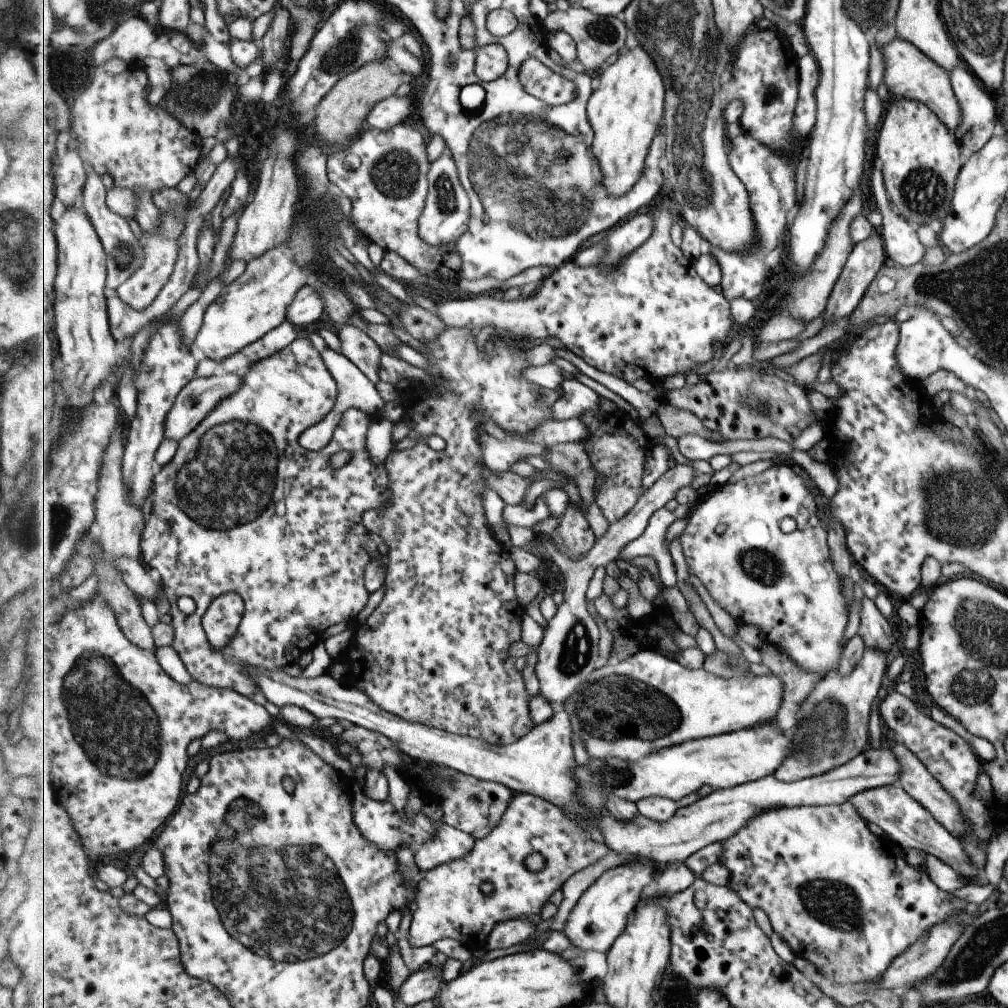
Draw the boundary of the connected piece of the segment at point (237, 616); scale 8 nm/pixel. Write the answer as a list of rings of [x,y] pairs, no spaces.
[[[236,592],[225,593],[212,601],[202,620],[212,652],[220,652],[235,638],[246,609],[245,601]]]

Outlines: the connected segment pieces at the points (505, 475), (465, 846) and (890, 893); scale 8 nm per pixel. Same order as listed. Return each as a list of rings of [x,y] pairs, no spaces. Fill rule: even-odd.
[[[487,464],[482,466],[481,472],[488,488],[498,493],[506,505],[520,505],[531,486],[527,478],[510,471],[494,473]]]
[[[425,800],[422,808],[435,827],[433,838],[424,842],[415,852],[414,858],[420,872],[432,871],[440,864],[461,859],[474,847],[477,840],[470,834],[449,826],[443,820],[442,806]]]
[[[845,802],[840,805],[801,805],[798,807],[779,807],[758,814],[731,838],[721,842],[723,854],[720,863],[724,864],[732,874],[731,887],[752,909],[763,909],[771,919],[774,932],[796,952],[797,957],[809,960],[817,970],[829,980],[846,985],[853,983],[878,983],[881,973],[910,944],[916,942],[925,931],[933,925],[947,921],[951,916],[957,917],[964,912],[968,904],[946,891],[940,890],[927,876],[923,868],[913,868],[904,859],[903,849],[887,836],[874,836],[867,829],[867,822],[861,817],[853,805]]]

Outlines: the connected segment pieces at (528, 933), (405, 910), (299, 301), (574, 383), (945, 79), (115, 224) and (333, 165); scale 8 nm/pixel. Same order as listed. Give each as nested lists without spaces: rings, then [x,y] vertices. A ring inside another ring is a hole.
[[[511,919],[500,923],[488,937],[485,950],[497,950],[497,948],[509,948],[517,944],[525,943],[536,931],[536,926],[527,919]]]
[[[409,902],[401,908],[403,920],[401,920],[401,924],[399,924],[397,945],[403,963],[411,974],[417,971],[426,962],[430,962],[431,958],[437,953],[437,950],[433,945],[415,947],[411,946],[409,943],[407,937],[412,915],[411,907],[408,907],[408,905],[410,905]]]
[[[307,285],[298,292],[294,303],[289,307],[287,322],[297,324],[297,326],[309,326],[317,322],[323,312],[325,312],[325,299],[317,287]]]
[[[577,378],[564,379],[562,388],[564,396],[552,406],[555,420],[566,421],[580,417],[601,404],[601,396]]]
[[[894,38],[879,48],[884,60],[882,81],[895,97],[905,97],[924,104],[951,131],[960,124],[960,106],[950,87],[949,75],[918,48],[903,39]]]
[[[89,170],[88,180],[84,188],[84,196],[81,204],[83,210],[88,213],[108,253],[108,280],[107,287],[117,290],[124,282],[133,276],[142,267],[146,259],[146,252],[136,234],[133,234],[126,218],[113,212],[107,204],[106,198],[109,191],[109,183],[93,170]]]
[[[407,122],[382,131],[365,127],[363,134],[358,136],[351,144],[335,149],[333,156],[328,158],[328,177],[332,186],[343,190],[352,204],[351,220],[356,229],[363,233],[372,244],[382,246],[386,251],[399,253],[409,264],[419,270],[435,272],[445,278],[458,278],[462,269],[462,256],[458,241],[452,242],[447,249],[442,245],[426,243],[417,232],[419,218],[425,210],[430,191],[429,156],[427,144],[419,130],[407,126]]]

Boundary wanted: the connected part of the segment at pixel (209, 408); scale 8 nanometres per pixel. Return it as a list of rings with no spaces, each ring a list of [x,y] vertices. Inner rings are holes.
[[[226,373],[222,376],[210,376],[193,379],[177,396],[173,408],[167,416],[165,422],[165,438],[167,440],[175,440],[181,442],[185,436],[191,434],[199,424],[213,412],[213,408],[217,404],[221,404],[221,400],[225,397],[235,394],[239,388],[243,386],[243,375]]]

